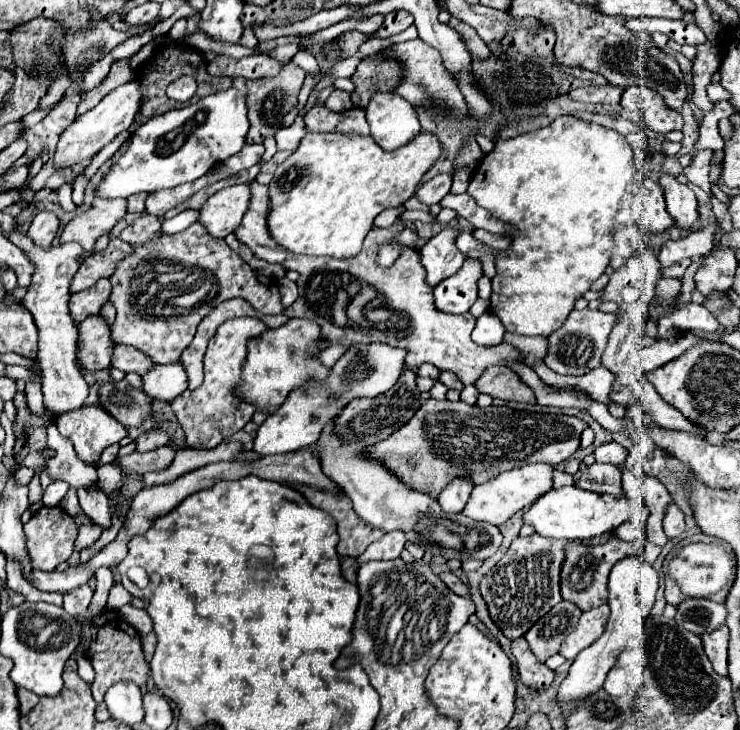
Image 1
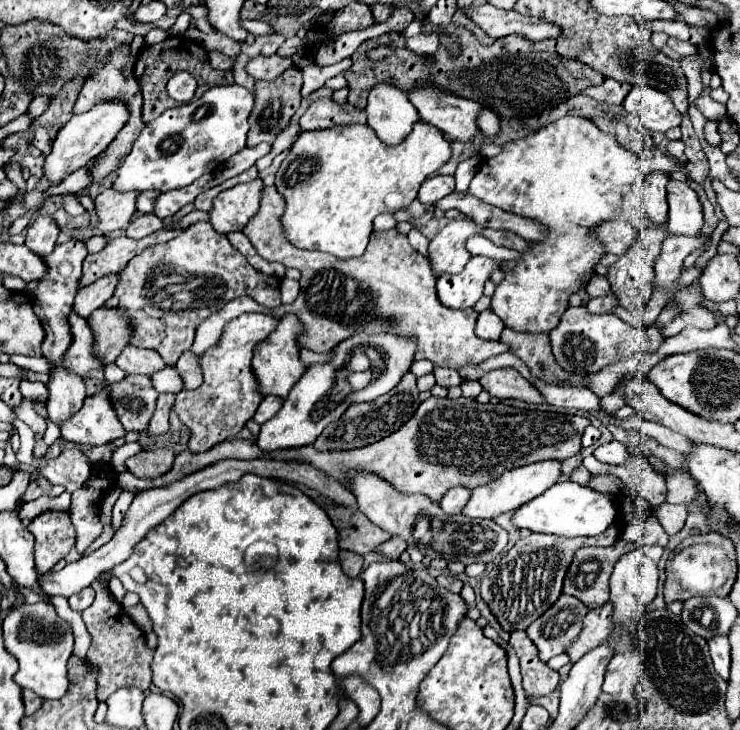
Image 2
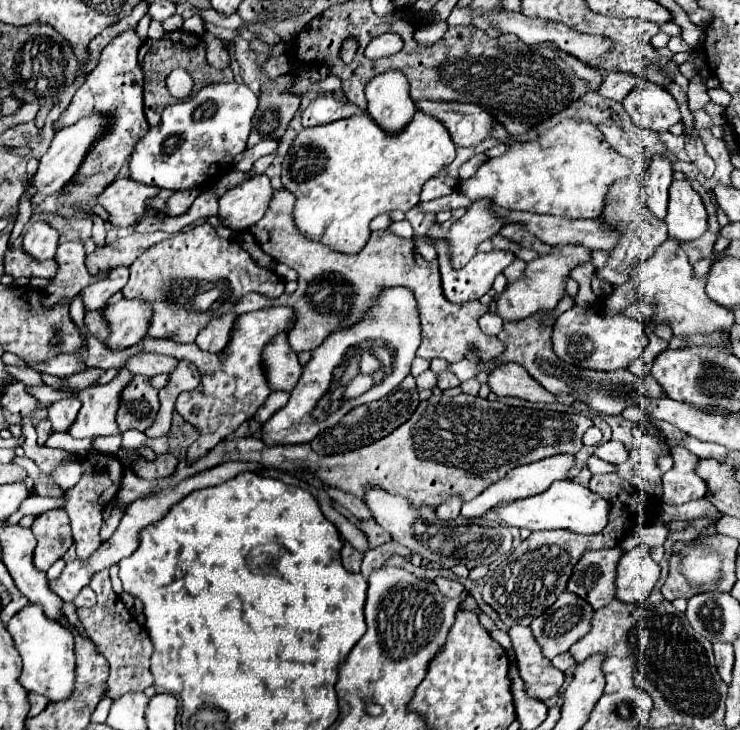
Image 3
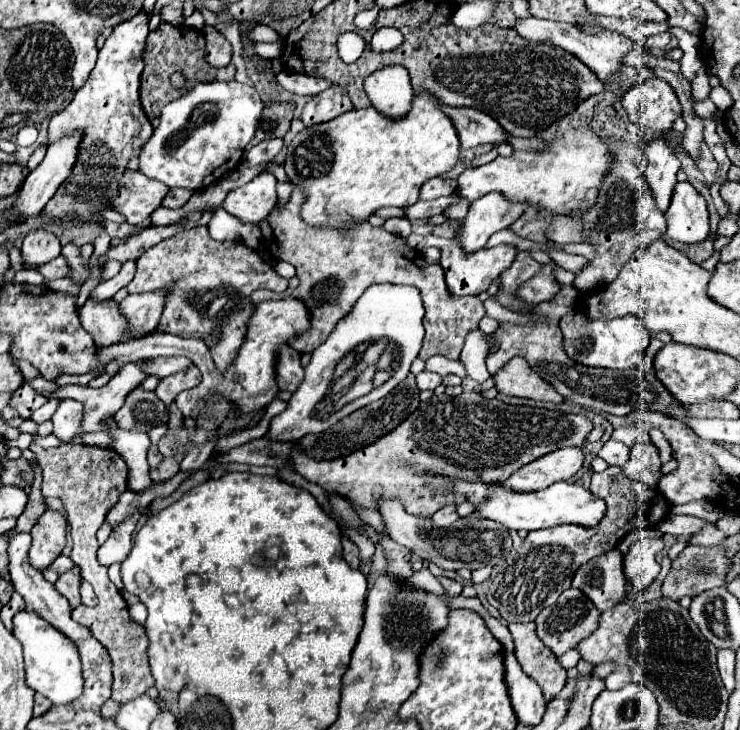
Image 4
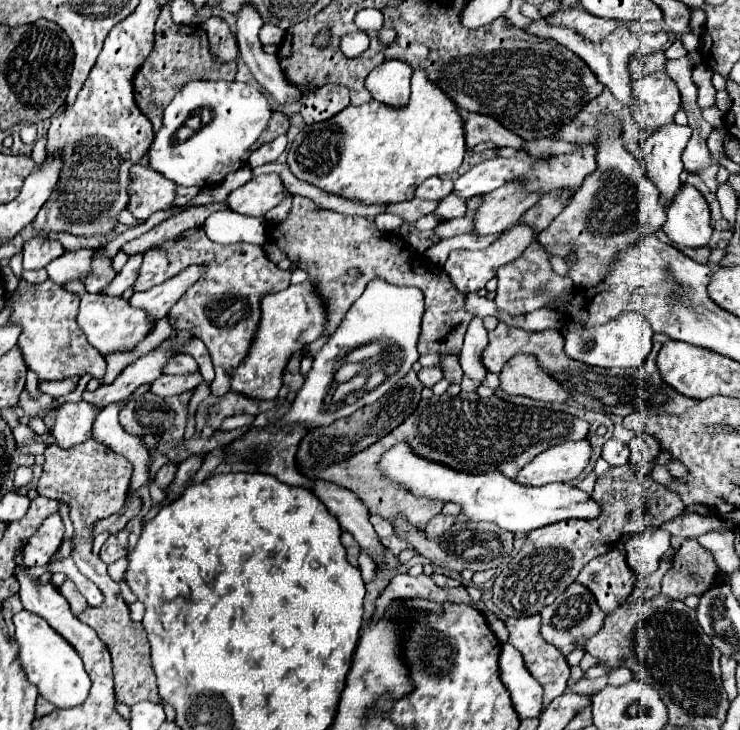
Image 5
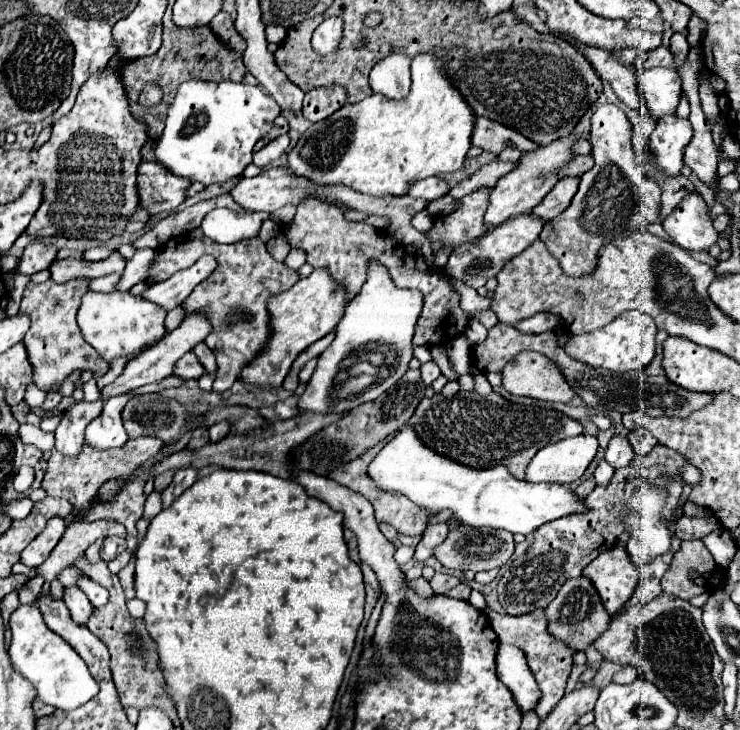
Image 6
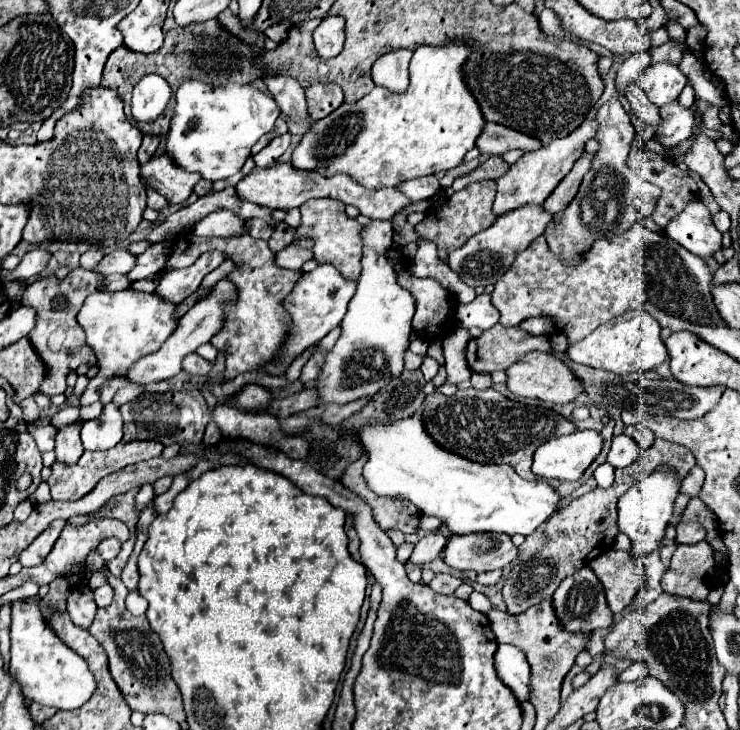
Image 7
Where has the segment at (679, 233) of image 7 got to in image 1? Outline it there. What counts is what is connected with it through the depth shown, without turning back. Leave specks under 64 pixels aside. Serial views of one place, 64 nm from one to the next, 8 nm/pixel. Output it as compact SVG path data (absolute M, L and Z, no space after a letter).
M662 174L658 178L658 182L664 190L668 214L672 214L676 226L678 228L690 228L698 220L698 210L696 210L698 204L696 204L694 192L686 184L680 184L670 174Z

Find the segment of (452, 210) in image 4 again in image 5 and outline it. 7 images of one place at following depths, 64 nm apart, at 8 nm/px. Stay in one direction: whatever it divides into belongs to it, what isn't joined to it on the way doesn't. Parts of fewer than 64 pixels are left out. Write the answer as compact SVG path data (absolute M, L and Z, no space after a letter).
M450 194L446 200L440 200L440 206L436 212L442 220L452 220L452 218L462 218L466 214L466 200L458 198L456 194Z

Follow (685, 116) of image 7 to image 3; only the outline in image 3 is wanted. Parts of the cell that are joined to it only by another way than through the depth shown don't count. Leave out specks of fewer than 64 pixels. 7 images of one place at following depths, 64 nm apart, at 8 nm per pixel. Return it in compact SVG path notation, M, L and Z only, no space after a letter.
M654 156L650 170L646 172L642 184L644 184L644 194L646 194L646 206L650 212L664 220L666 218L666 208L668 208L668 186L672 184L672 166L668 160L662 156Z

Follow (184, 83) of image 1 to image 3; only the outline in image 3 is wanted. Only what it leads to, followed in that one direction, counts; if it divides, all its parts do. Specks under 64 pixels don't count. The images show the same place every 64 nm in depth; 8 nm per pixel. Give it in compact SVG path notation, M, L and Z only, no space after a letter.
M178 68L178 70L172 70L172 74L166 78L166 86L168 86L168 92L174 98L184 100L184 98L188 98L192 94L194 80L192 80L192 76L186 70Z

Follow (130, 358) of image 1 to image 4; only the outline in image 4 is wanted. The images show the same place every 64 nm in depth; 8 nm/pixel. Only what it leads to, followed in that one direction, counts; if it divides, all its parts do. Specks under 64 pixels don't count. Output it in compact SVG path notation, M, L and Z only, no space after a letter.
M174 356L174 358L150 358L144 366L144 372L148 376L158 376L158 378L164 378L168 374L174 374L174 372L180 372L184 368L188 368L192 362L184 356Z

